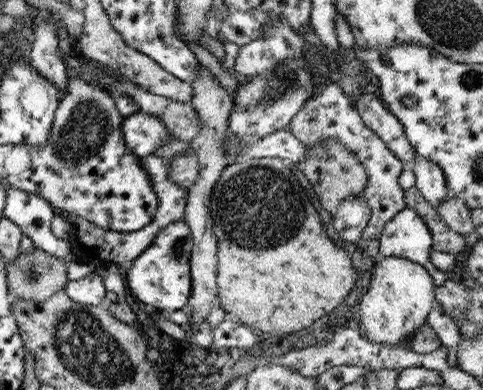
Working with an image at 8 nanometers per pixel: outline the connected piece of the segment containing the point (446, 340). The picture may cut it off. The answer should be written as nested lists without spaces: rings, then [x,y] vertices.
[[[434,302],[426,319],[428,325],[440,340],[440,344],[446,348],[446,361],[451,368],[457,367],[456,345],[461,339],[458,325],[452,321],[448,314],[439,308],[439,304]]]

